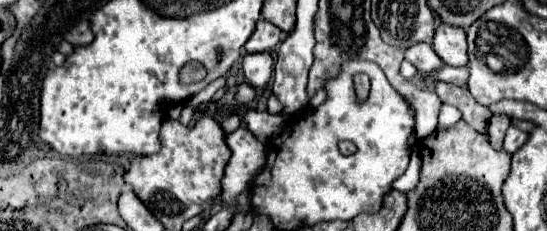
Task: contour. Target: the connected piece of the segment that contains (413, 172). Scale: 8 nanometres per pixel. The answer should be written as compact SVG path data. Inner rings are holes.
M413 146L409 168L397 178L397 182L393 182L393 188L401 190L401 192L409 192L409 190L413 190L413 188L417 186L417 182L419 182L419 170L421 170L421 158L419 158L419 150L417 150L417 146Z

